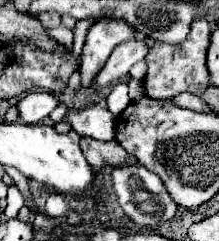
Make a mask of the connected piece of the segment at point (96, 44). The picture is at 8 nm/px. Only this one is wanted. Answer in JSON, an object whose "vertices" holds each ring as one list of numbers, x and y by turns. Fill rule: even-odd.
{"vertices":[[102,17,96,23,92,23,82,51,82,65,80,65,82,87,88,87,88,81,92,81,94,73,98,73,104,67,116,45,132,41,136,37,138,37,136,27,130,25,126,19]]}

